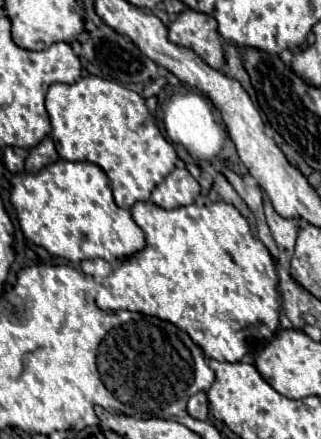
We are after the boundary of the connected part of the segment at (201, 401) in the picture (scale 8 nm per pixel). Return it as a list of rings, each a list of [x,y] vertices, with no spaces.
[[[197,393],[189,399],[187,403],[187,411],[193,419],[201,419],[205,421],[207,415],[209,415],[209,401],[207,401],[207,395],[205,393]]]

